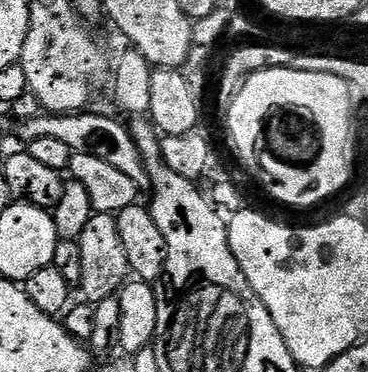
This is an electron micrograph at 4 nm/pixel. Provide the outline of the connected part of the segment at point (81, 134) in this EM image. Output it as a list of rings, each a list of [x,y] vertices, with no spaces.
[[[75,112],[72,115],[40,113],[38,117],[22,122],[17,127],[16,133],[26,143],[40,137],[53,137],[56,140],[63,141],[73,154],[106,159],[110,165],[119,169],[120,173],[125,173],[139,186],[147,186],[149,184],[149,175],[139,155],[139,150],[136,149],[131,130],[128,127],[125,128],[112,117],[92,112]]]

